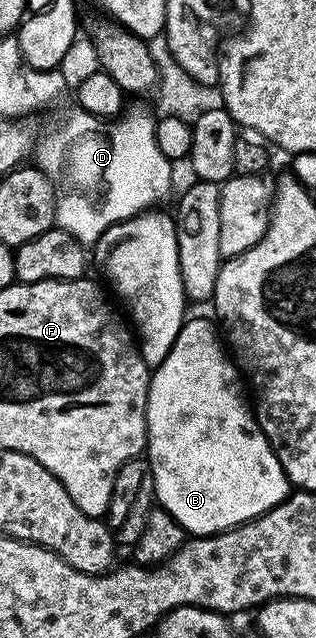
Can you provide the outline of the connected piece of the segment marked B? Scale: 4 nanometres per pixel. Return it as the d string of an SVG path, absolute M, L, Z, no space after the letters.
M190 318L179 333L171 353L163 365L152 372L149 380L147 458L153 467L157 490L155 499L159 507L193 537L234 531L236 527L268 514L291 494L287 473L263 429L257 424L242 372L219 342L218 328L214 324L213 327L205 319Z

